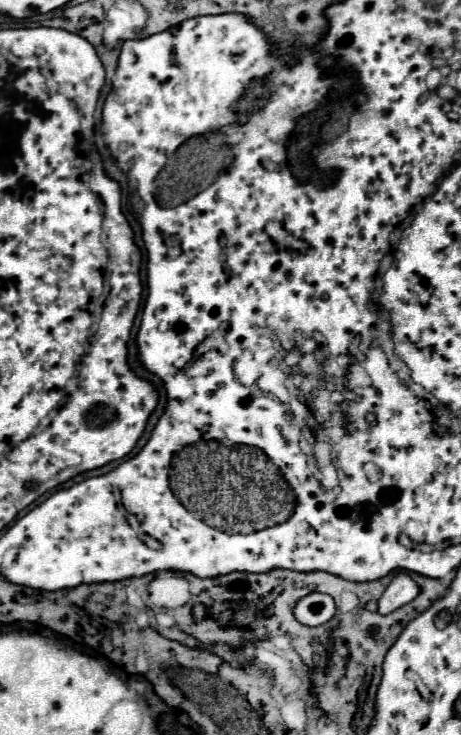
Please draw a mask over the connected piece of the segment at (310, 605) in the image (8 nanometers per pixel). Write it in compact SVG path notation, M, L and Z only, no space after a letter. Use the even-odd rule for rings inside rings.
M310 593L310 595L302 597L294 607L296 621L302 625L308 625L308 627L316 627L316 625L330 621L334 617L334 613L336 613L334 599L324 593Z

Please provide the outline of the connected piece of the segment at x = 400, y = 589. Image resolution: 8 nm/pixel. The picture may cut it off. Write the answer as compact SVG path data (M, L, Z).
M398 573L392 583L388 585L388 589L384 591L384 595L378 601L378 613L388 615L394 609L410 603L414 597L418 595L418 585L410 579L408 573Z

